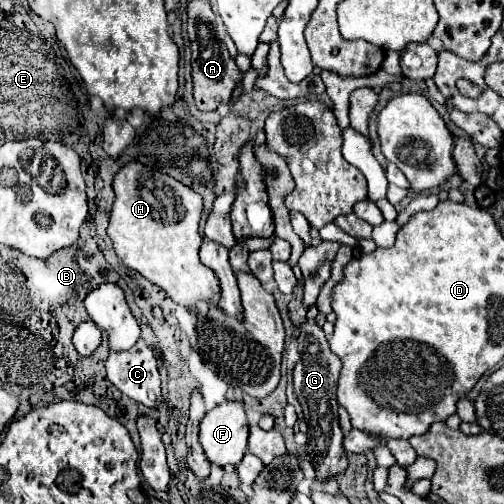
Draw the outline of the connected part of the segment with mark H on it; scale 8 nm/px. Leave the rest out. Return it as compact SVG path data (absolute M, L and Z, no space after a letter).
M136 160L116 172L112 190L114 204L110 210L108 236L122 264L160 286L176 304L192 308L196 302L210 302L218 290L218 278L198 258L202 244L198 232L202 196L176 178Z

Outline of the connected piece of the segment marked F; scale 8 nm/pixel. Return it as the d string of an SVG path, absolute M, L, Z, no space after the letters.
M224 402L212 408L200 422L200 444L210 464L238 466L246 452L248 424L240 402Z

